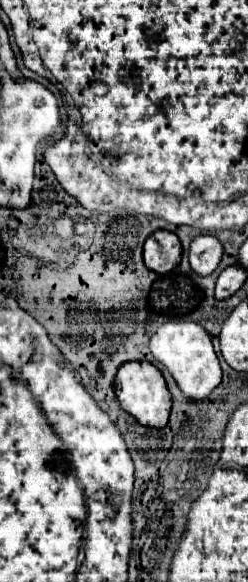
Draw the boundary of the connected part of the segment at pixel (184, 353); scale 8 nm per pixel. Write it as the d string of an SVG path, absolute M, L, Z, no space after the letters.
M167 322L151 336L149 348L151 348L151 354L159 362L163 362L165 368L173 374L175 382L179 384L179 388L187 396L191 396L195 400L203 400L213 392L213 388L219 386L219 382L221 382L219 358L213 350L211 336L207 334L207 330L201 324L195 324L195 322Z

